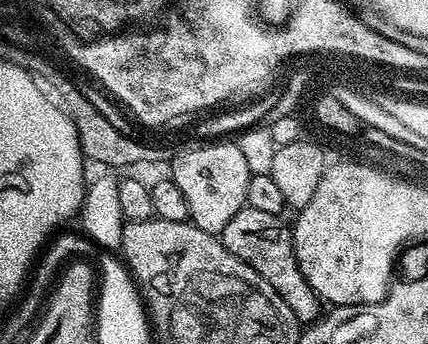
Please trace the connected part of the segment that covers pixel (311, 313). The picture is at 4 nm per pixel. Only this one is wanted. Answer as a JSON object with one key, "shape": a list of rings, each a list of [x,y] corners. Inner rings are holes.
{"shape":[[[245,206],[237,213],[237,217],[233,217],[233,221],[229,221],[229,225],[225,225],[221,238],[225,249],[229,249],[233,257],[252,267],[258,275],[265,277],[265,281],[269,281],[269,285],[273,285],[281,301],[285,301],[285,305],[293,309],[300,324],[310,325],[320,318],[321,300],[319,294],[309,285],[309,281],[305,281],[297,265],[293,231],[288,224],[286,227],[283,221],[273,213],[261,213],[257,209]]]}

